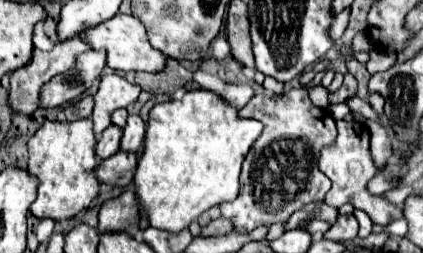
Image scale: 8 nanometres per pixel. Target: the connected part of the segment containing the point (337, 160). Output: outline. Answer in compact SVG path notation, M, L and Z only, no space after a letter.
M338 120L338 138L336 138L334 146L322 150L322 158L318 160L318 166L322 168L322 172L332 180L332 188L328 190L324 202L334 208L340 208L342 204L350 202L350 204L354 204L354 208L364 210L372 218L372 222L386 226L388 222L402 218L402 210L398 206L394 206L392 202L388 202L384 196L368 194L366 184L376 174L376 166L372 162L368 146L370 146L370 132L362 122Z

